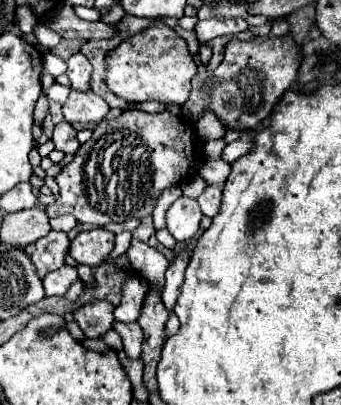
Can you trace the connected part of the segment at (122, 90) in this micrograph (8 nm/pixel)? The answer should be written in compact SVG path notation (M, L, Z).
M154 23L144 31L128 37L108 55L106 85L122 99L128 101L162 101L182 105L190 95L190 79L196 75L196 61L190 57L188 45L164 23Z

